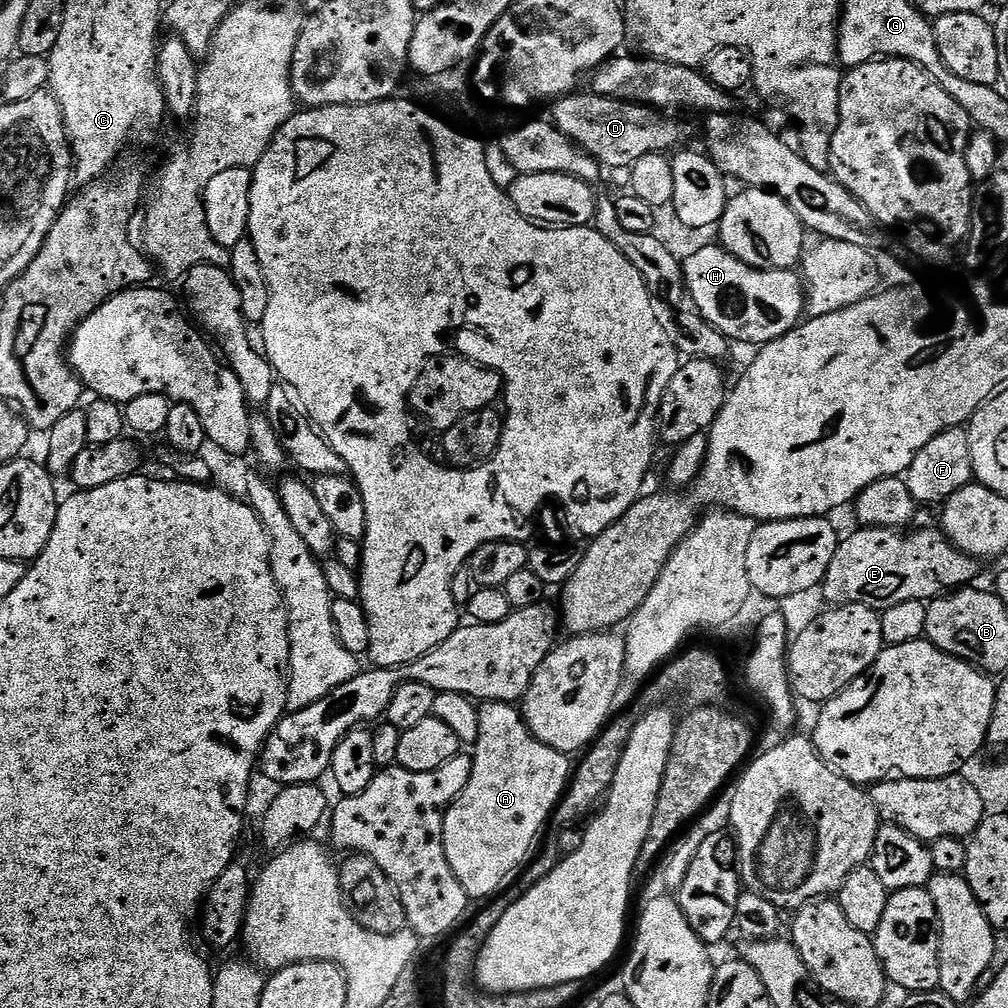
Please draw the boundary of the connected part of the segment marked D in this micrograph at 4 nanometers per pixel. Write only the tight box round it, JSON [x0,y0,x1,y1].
[550,90,680,169]

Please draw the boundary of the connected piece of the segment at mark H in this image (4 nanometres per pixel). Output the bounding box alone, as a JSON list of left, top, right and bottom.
[682,242,806,346]

